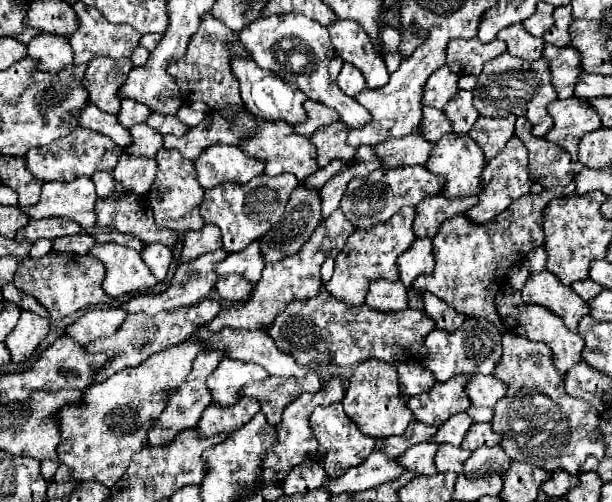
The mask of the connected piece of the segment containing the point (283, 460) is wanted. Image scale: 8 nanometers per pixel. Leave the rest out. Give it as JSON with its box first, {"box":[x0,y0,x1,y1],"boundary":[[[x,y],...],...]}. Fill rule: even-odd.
{"box":[257,376,343,486],"boundary":[[[333,376],[327,386],[323,386],[317,394],[303,394],[299,396],[293,404],[289,404],[289,408],[285,408],[285,412],[281,414],[281,422],[275,426],[277,432],[277,444],[269,450],[269,454],[265,454],[265,460],[261,462],[261,478],[257,478],[257,486],[269,486],[275,482],[283,482],[287,478],[287,474],[291,472],[291,468],[295,468],[297,464],[305,462],[305,460],[313,460],[317,454],[317,440],[311,434],[309,428],[309,416],[317,406],[329,406],[335,402],[343,400],[343,384],[339,376]]]}

